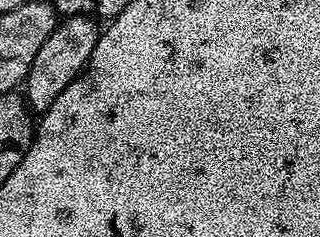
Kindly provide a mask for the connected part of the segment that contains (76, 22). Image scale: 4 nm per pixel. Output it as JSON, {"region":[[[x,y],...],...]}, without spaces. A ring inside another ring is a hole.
{"region":[[[68,16],[59,19],[58,25],[48,34],[48,42],[40,46],[40,54],[32,58],[32,66],[24,81],[24,99],[35,113],[41,114],[60,98],[60,94],[73,80],[81,74],[90,61],[92,50],[100,35],[100,24],[97,19],[88,16]]]}

